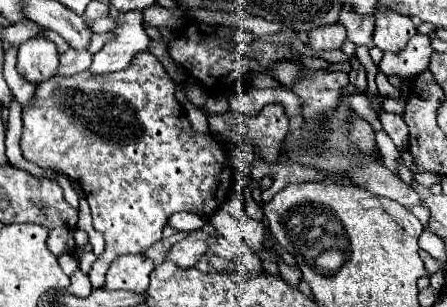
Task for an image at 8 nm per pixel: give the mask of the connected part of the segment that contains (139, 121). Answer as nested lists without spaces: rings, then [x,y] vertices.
[[[144,52],[144,54],[138,54],[132,62],[130,68],[126,70],[120,70],[120,72],[112,72],[112,74],[102,74],[102,76],[94,76],[90,74],[88,70],[86,72],[80,72],[76,76],[70,76],[70,78],[64,78],[64,76],[52,76],[50,80],[44,80],[36,86],[36,92],[34,92],[34,102],[24,110],[22,114],[22,120],[24,120],[24,130],[22,130],[22,138],[20,138],[20,148],[22,148],[22,154],[26,160],[38,164],[38,166],[44,166],[44,168],[54,168],[56,172],[60,174],[66,174],[68,178],[76,180],[80,184],[80,188],[84,190],[86,194],[86,200],[90,204],[90,212],[92,212],[92,222],[94,222],[94,228],[98,232],[104,234],[104,240],[106,240],[106,248],[104,252],[98,256],[98,260],[92,264],[90,272],[88,272],[88,280],[92,284],[92,288],[102,288],[104,286],[104,274],[108,270],[108,266],[122,254],[144,254],[154,242],[158,242],[162,238],[162,228],[168,220],[170,214],[176,214],[176,212],[192,212],[196,216],[202,216],[202,218],[210,218],[230,196],[230,178],[232,178],[232,162],[230,162],[230,150],[228,150],[228,144],[218,138],[214,134],[214,138],[210,134],[200,134],[198,130],[192,128],[184,108],[176,102],[174,98],[174,82],[170,80],[170,76],[166,74],[165,68],[159,62],[159,60],[152,54]]]

